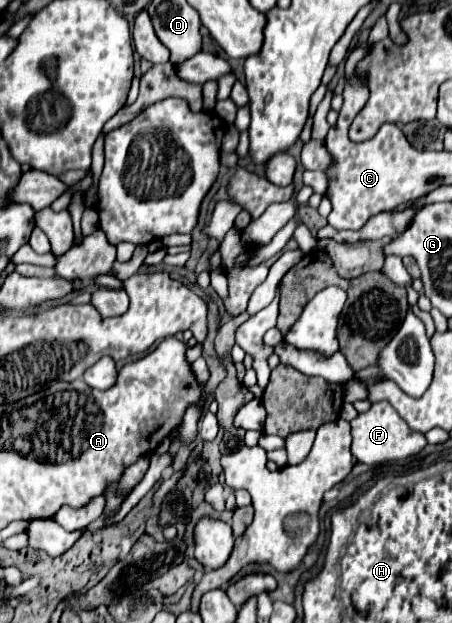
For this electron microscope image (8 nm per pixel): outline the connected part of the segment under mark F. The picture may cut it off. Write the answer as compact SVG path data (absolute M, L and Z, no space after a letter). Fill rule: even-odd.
M388 401L372 403L366 413L360 413L350 421L352 427L352 455L356 461L366 465L378 465L392 459L406 459L408 455L416 455L424 449L426 437L420 431L408 429L406 421L388 405Z

